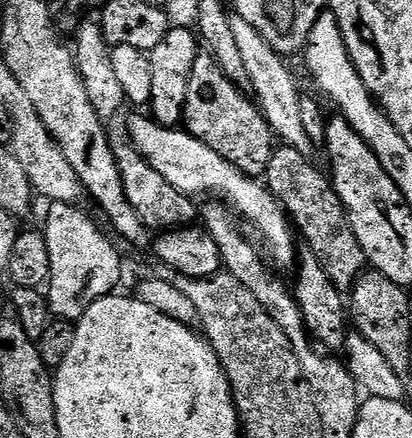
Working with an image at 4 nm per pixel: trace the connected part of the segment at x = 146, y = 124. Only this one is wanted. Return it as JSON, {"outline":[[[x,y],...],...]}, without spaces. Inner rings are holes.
{"outline":[[[148,114],[132,116],[128,124],[132,145],[154,170],[158,170],[158,173],[166,178],[166,182],[170,182],[181,194],[191,198],[199,198],[198,196],[204,196],[207,192],[213,192],[216,195],[213,197],[219,198],[245,221],[248,219],[268,239],[267,255],[270,260],[272,255],[271,263],[277,269],[288,267],[291,269],[297,263],[297,237],[294,235],[294,228],[288,214],[284,211],[284,205],[272,197],[271,192],[259,179],[238,170],[225,156],[215,152],[199,135],[191,136],[188,132],[180,132],[179,127],[163,128]]]}

